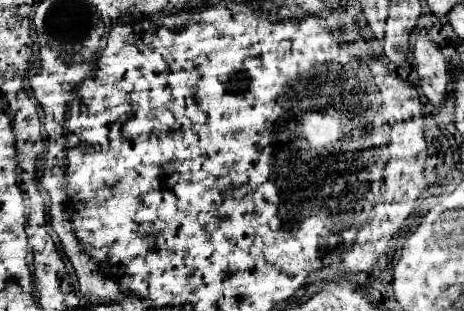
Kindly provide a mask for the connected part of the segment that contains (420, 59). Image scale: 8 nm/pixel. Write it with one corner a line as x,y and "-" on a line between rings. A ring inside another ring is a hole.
418,38
418,42
414,44
414,58
424,96
434,108
440,108
444,104
448,84
448,68
442,50
430,40

